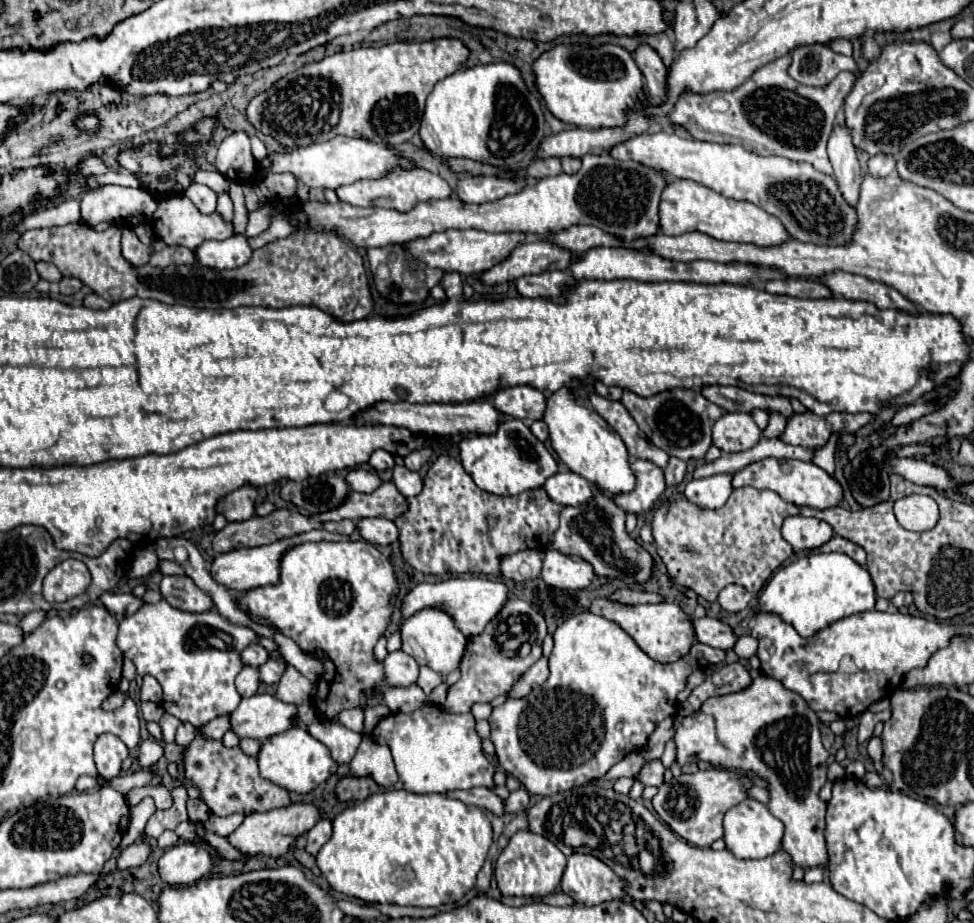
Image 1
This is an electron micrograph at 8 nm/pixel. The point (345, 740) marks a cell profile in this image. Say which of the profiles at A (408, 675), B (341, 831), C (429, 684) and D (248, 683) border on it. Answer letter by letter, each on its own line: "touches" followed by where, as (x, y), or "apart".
A: apart
B: apart
C: apart
D: apart

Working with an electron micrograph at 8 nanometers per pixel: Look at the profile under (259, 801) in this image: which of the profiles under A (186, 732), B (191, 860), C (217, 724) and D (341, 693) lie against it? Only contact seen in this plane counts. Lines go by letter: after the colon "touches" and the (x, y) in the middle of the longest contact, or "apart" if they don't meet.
A: touches (193, 738)
B: apart
C: touches (209, 736)
D: apart

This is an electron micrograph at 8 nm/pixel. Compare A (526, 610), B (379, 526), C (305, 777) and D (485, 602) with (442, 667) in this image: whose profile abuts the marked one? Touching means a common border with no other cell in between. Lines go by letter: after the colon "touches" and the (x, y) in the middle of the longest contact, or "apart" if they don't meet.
A: touches (464, 653)
B: apart
C: apart
D: touches (447, 613)

